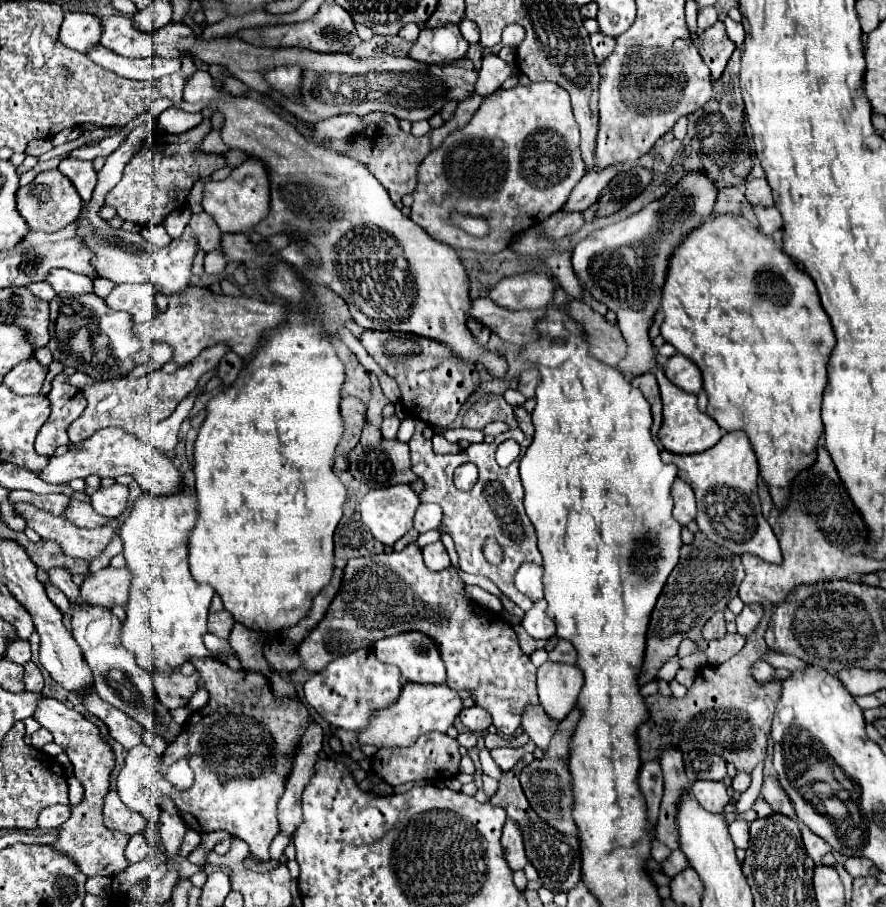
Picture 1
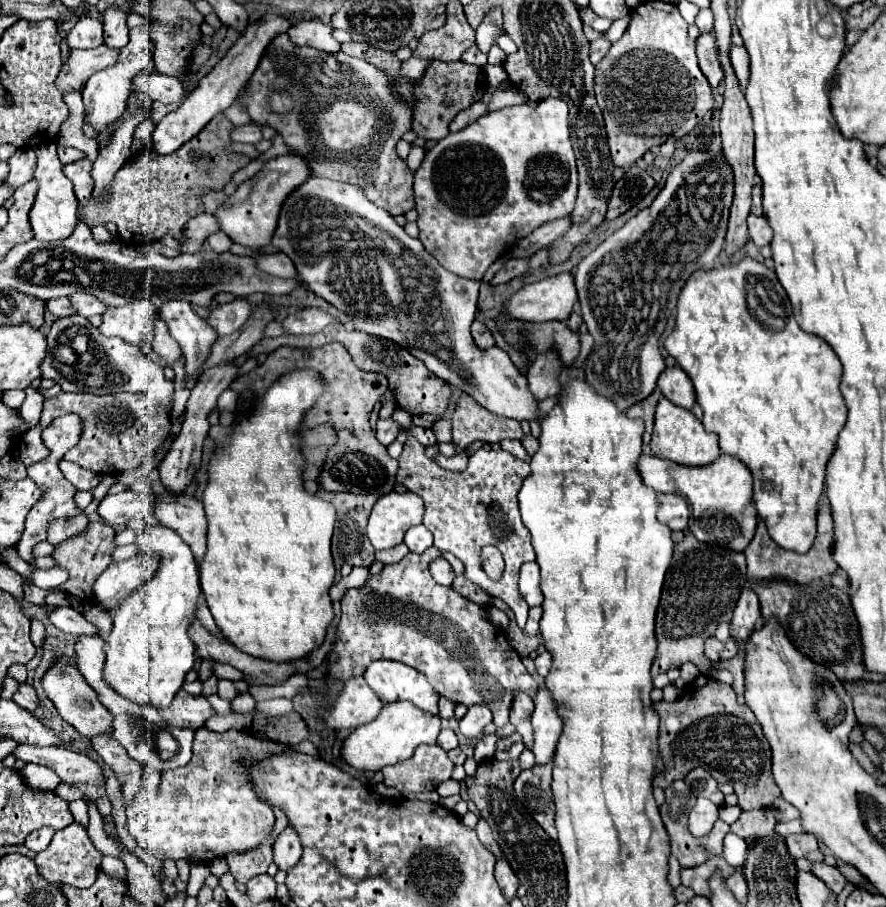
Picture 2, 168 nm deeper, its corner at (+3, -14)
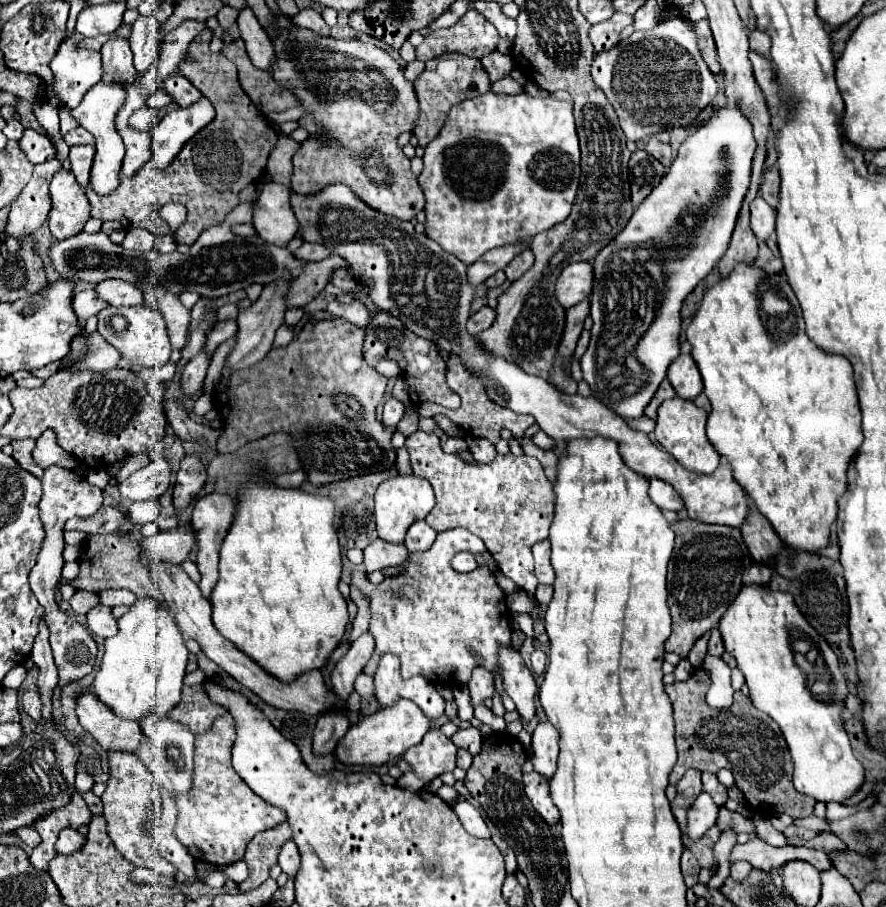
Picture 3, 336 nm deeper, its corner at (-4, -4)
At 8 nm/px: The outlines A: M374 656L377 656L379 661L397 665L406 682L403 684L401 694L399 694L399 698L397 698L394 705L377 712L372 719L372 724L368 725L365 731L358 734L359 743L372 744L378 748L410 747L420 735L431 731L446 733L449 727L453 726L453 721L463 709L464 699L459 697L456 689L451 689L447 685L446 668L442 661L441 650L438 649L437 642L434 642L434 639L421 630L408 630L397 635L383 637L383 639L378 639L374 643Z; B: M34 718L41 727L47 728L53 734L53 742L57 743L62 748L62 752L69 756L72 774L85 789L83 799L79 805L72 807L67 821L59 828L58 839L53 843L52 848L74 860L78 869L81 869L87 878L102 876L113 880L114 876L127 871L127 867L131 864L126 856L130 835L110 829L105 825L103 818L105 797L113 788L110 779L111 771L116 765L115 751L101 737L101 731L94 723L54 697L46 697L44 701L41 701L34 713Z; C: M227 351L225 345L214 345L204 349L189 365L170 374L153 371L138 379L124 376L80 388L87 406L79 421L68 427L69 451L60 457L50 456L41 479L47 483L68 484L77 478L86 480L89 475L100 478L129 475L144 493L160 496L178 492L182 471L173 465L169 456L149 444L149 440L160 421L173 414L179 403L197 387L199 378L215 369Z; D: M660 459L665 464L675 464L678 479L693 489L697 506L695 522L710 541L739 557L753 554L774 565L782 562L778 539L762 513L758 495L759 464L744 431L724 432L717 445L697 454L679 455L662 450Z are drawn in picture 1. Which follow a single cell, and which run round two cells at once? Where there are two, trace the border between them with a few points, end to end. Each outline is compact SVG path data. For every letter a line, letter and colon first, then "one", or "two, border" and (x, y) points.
A: two, border (406, 682), (426, 682), (445, 682)
B: one
C: two, border (148, 441), (131, 435), (122, 427), (105, 426), (79, 442), (70, 444)
D: one

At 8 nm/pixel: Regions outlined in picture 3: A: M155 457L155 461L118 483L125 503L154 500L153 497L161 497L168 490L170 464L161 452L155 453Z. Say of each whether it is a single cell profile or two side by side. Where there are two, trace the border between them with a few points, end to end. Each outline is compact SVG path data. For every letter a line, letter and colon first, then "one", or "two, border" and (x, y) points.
A: one

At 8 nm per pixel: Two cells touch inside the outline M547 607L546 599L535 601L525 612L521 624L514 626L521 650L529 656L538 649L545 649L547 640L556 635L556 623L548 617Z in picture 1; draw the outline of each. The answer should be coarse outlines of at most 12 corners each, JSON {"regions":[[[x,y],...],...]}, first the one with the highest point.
{"regions":[[[546,599],[533,603],[520,626],[532,639],[556,635]],[[520,624],[514,626],[521,650],[532,655],[547,640],[532,639]]]}

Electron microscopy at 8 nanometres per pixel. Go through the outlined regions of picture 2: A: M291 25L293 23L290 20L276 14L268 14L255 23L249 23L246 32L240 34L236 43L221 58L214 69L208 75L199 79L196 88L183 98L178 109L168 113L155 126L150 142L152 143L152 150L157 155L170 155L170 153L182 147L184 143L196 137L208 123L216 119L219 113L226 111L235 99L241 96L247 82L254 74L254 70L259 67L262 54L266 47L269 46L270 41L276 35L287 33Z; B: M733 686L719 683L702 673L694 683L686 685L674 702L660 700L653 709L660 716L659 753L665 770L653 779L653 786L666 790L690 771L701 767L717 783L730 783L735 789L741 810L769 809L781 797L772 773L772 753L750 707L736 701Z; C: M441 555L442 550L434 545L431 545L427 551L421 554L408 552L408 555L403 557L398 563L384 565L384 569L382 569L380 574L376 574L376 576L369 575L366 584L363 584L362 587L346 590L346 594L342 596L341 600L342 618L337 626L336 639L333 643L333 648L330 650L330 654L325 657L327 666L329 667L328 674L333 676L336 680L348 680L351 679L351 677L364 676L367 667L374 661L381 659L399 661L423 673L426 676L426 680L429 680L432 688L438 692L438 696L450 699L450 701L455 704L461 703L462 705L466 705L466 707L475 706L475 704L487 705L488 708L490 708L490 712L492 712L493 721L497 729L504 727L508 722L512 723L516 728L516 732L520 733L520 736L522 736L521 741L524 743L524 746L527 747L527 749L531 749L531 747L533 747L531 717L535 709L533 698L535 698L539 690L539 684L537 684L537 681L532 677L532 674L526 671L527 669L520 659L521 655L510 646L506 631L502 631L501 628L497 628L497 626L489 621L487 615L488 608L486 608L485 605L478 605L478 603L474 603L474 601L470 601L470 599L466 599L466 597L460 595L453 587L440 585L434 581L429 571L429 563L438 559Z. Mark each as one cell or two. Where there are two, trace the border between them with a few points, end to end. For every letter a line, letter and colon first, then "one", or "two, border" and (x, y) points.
A: one
B: one
C: two, border (533, 697), (518, 689), (513, 694), (509, 707), (509, 721)

